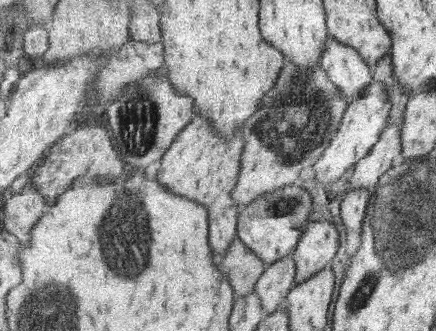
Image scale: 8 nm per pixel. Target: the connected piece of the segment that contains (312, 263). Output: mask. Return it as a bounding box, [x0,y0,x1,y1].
[292,220,340,284]

